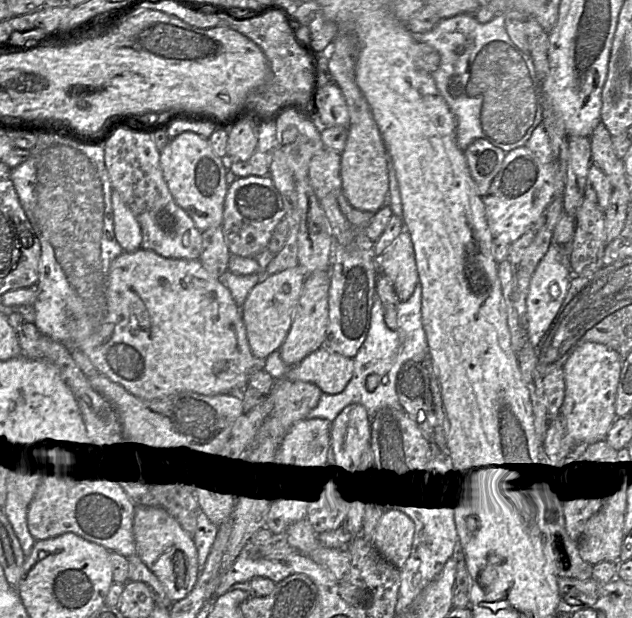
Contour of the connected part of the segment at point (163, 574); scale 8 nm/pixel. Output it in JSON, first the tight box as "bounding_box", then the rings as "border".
{"bounding_box":[132,505,200,602],"border":[[[135,505],[132,529],[136,555],[158,578],[166,596],[172,602],[187,596],[200,573],[192,536],[164,509],[156,505]]]}

